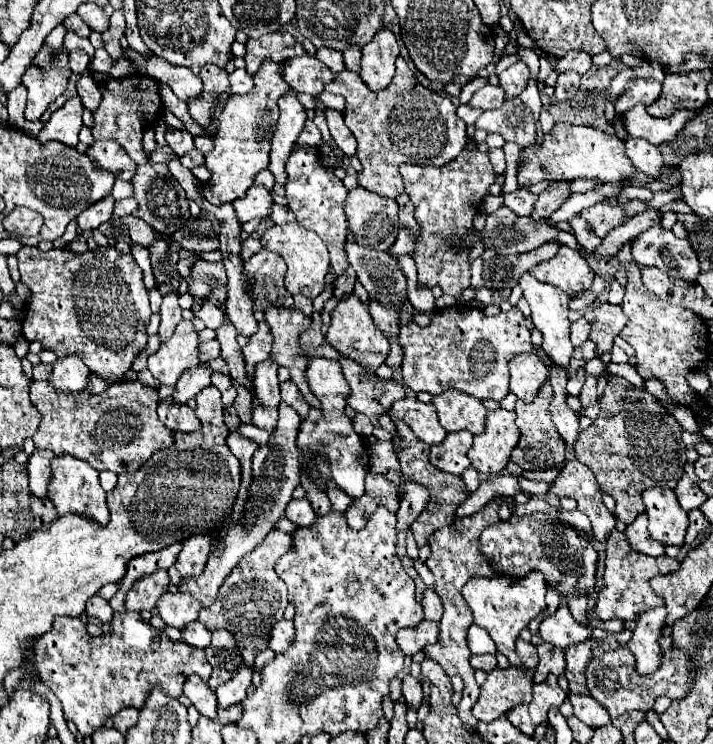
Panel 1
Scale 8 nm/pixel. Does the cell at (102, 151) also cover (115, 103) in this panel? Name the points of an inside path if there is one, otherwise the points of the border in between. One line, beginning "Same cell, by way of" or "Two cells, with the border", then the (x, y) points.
Two cells, with the border (95, 142), (110, 140), (120, 144), (130, 156), (130, 159), (137, 164)

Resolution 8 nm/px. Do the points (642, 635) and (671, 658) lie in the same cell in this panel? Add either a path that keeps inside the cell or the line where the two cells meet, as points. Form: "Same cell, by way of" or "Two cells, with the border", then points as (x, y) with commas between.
Two cells, with the border (627, 646), (636, 659), (635, 668), (640, 675), (653, 673), (661, 665), (661, 651)

